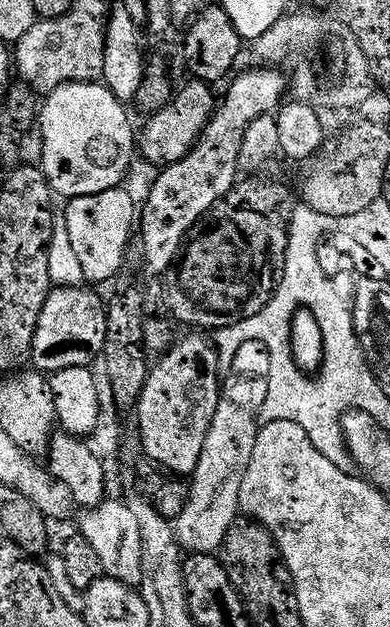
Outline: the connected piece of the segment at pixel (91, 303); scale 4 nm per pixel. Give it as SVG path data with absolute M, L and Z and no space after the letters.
M68 286L65 290L53 289L45 306L42 308L40 319L33 338L31 365L40 372L55 372L66 369L91 367L96 357L105 353L107 345L108 311L105 299L100 299L92 290L83 290L80 286Z

